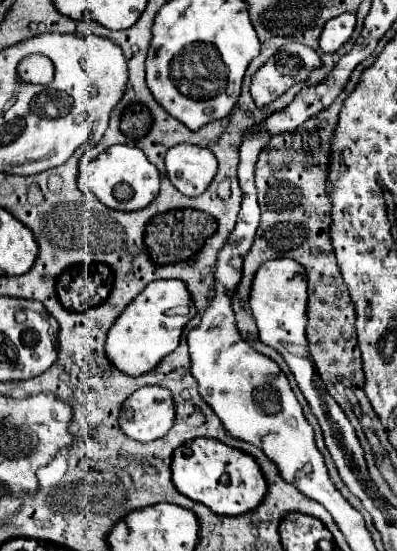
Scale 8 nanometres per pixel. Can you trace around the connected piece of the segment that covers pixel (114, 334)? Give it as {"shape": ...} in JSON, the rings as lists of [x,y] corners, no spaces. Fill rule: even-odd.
{"shape":[[[158,279],[146,285],[146,289],[122,311],[106,335],[106,357],[108,361],[130,377],[140,377],[152,371],[168,353],[172,353],[178,343],[184,325],[194,317],[194,305],[186,285],[178,279]],[[186,305],[190,307],[188,315],[166,315],[168,309]]]}

